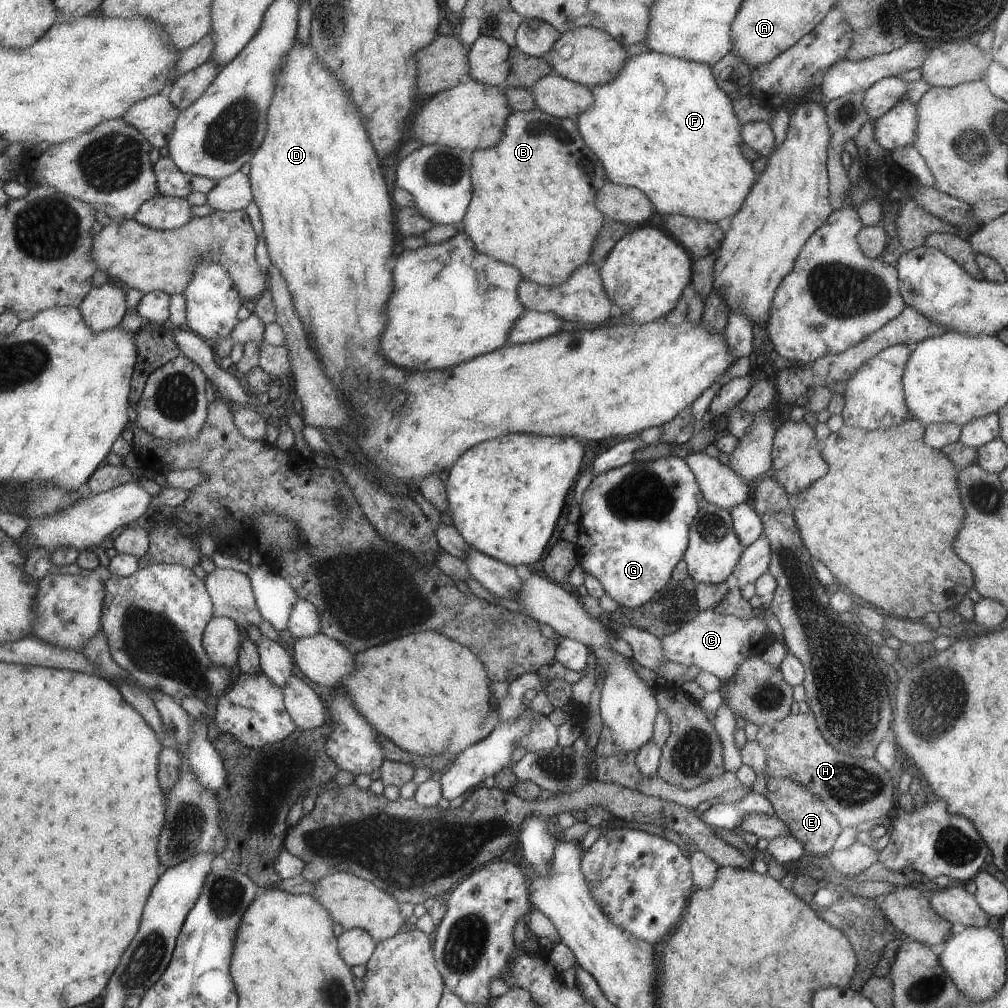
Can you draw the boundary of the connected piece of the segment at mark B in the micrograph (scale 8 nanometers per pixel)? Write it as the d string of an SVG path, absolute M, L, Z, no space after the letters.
M538 108L526 112L514 111L508 116L506 131L503 132L502 140L495 147L476 149L471 151L471 153L471 181L474 185L474 198L472 198L470 206L467 208L467 214L464 215L463 222L464 230L468 233L468 236L471 236L475 247L486 256L492 256L496 260L504 260L506 264L512 264L513 267L520 268L524 279L539 285L556 286L566 282L574 271L579 270L590 259L591 252L594 250L595 240L598 238L604 223L607 222L607 218L595 204L598 192L602 190L602 186L606 183L607 171L603 167L603 161L596 156L595 152L592 152L592 149L583 139L577 122L570 117L561 119L560 117L549 115Z

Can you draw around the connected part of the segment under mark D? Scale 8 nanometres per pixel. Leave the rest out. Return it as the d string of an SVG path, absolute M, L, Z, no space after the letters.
M296 43L291 48L290 55L287 56L283 64L283 71L275 76L275 94L271 100L270 110L267 114L267 136L262 146L255 152L254 158L250 159L251 169L249 179L253 192L253 199L257 202L261 212L262 236L266 241L270 260L274 263L284 280L288 283L288 290L292 294L293 305L296 314L301 317L305 331L311 340L314 340L310 348L316 356L320 354L319 361L322 365L324 374L334 384L343 398L351 404L353 419L349 420L347 427L342 428L353 440L357 440L360 450L368 459L367 464L377 474L384 474L396 483L403 484L407 488L412 483L417 486L421 480L428 475L439 475L442 470L448 470L460 458L463 452L472 448L488 438L498 438L506 436L510 432L528 432L528 434L540 434L540 436L574 436L582 440L606 440L606 438L616 438L616 436L628 436L628 434L638 434L644 429L661 426L674 418L686 406L690 406L706 388L712 386L721 374L734 362L733 354L725 339L725 333L713 333L702 322L694 325L686 319L682 324L671 325L665 319L658 319L651 323L632 323L619 326L606 326L594 328L592 331L582 329L580 331L560 331L554 336L547 336L544 340L539 340L528 344L508 344L504 348L498 348L496 352L478 356L476 360L468 360L464 364L458 364L456 368L446 368L446 370L432 370L432 372L410 372L407 368L396 368L390 362L386 362L380 356L380 334L386 328L386 314L382 312L382 306L386 304L388 296L394 290L392 284L392 248L394 248L394 224L392 224L392 202L390 194L386 190L386 182L380 170L380 160L374 152L374 146L356 114L354 104L346 96L342 84L322 66L320 58L312 45L303 46Z

